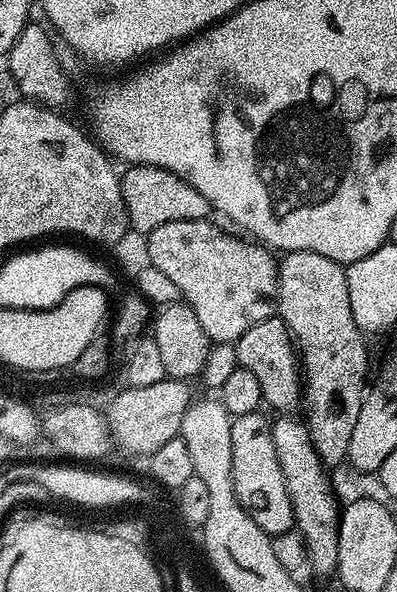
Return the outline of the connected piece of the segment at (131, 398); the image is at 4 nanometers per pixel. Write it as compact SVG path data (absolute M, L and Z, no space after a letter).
M165 377L154 385L141 387L125 386L121 395L112 399L112 404L106 410L108 433L117 448L121 447L128 455L144 455L151 457L166 441L180 434L182 417L188 404L193 402L194 394L187 382L182 379Z

